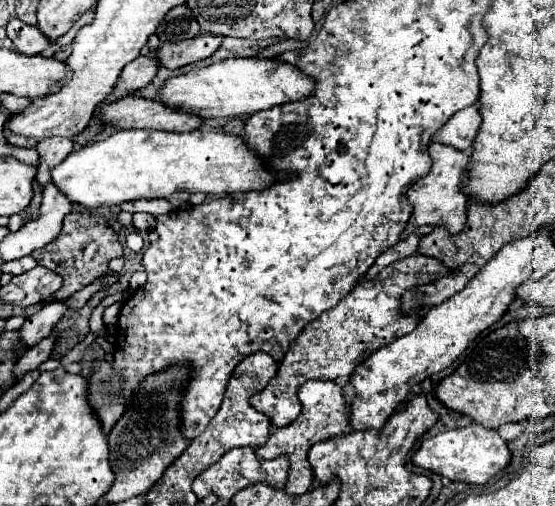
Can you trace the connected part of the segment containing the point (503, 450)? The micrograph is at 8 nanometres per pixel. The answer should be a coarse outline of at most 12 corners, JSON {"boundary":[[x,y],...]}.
{"boundary":[[471,424],[423,440],[411,462],[487,484],[511,462],[495,430]]}

